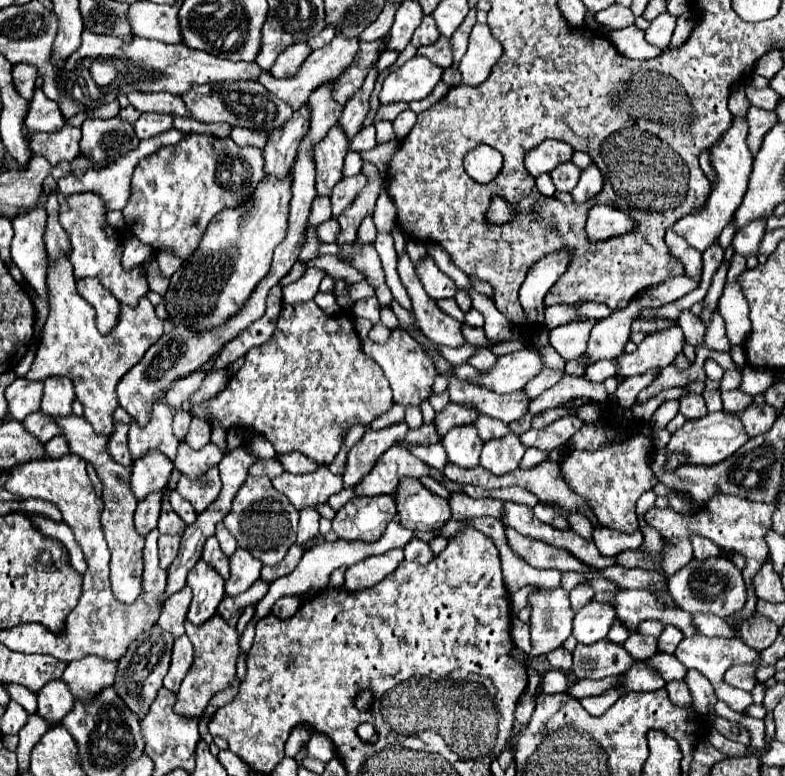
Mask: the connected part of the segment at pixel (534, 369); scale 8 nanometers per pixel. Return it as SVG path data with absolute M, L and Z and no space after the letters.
M525 347L497 359L493 371L483 371L477 385L497 393L513 393L525 387L543 369L541 357L533 347Z

